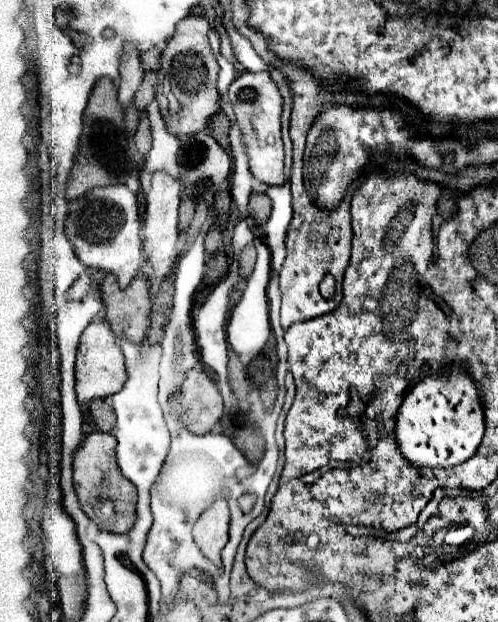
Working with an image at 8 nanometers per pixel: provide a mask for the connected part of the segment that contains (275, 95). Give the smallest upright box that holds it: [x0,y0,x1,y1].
[229,72,283,186]

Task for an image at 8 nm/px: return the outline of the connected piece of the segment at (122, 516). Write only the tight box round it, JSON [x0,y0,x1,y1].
[73,432,135,532]

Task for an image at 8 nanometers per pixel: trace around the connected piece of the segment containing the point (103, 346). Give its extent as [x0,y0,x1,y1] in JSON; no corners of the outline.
[75,320,127,402]

